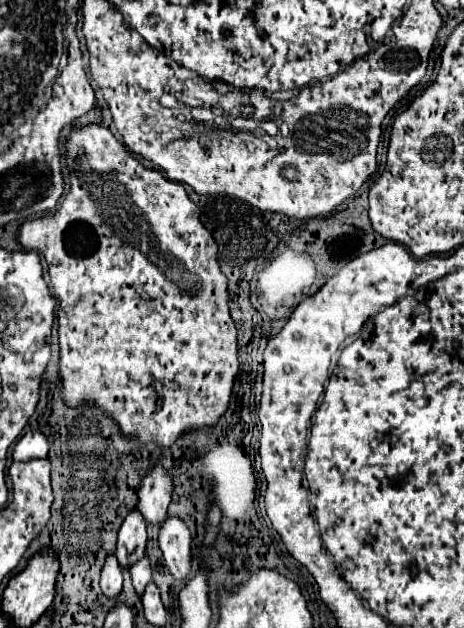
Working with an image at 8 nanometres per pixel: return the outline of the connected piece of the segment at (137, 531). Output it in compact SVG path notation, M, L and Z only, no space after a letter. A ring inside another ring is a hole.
M132 510L128 512L128 516L120 526L114 554L120 566L128 568L142 558L144 548L146 548L146 520L142 520L142 514L138 510Z

